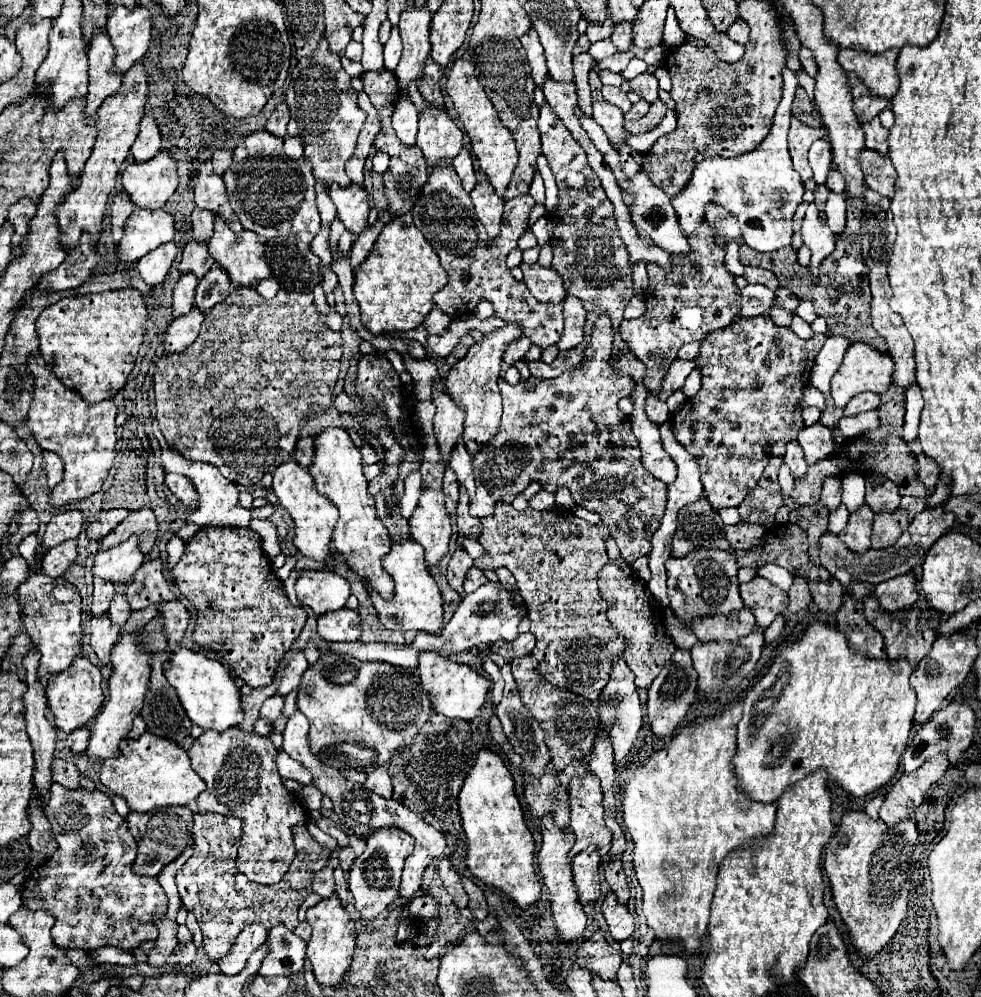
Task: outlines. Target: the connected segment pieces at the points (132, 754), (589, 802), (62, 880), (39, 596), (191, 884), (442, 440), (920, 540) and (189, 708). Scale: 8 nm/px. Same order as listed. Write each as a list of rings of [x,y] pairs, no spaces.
[[[150,732],[142,734],[138,740],[122,740],[120,756],[102,764],[100,780],[108,790],[126,798],[130,810],[136,812],[150,812],[160,806],[186,806],[188,802],[196,800],[206,788],[204,780],[192,770],[184,748]]]
[[[588,772],[584,776],[572,778],[568,784],[568,794],[570,794],[570,828],[576,834],[570,858],[574,858],[580,850],[588,846],[596,848],[610,846],[612,834],[604,822],[602,790],[598,776]]]
[[[62,784],[50,786],[50,800],[46,804],[46,816],[52,824],[52,832],[58,842],[58,850],[36,868],[22,886],[24,906],[30,910],[46,910],[56,922],[52,928],[52,940],[58,948],[82,948],[96,950],[102,946],[116,946],[124,952],[136,950],[142,942],[154,940],[158,936],[152,916],[166,914],[166,894],[156,878],[138,876],[132,872],[132,862],[136,856],[136,840],[128,830],[128,822],[116,812],[108,794],[100,790],[76,788],[68,790]]]
[[[40,570],[36,574],[30,574],[28,580],[18,588],[18,598],[24,612],[24,630],[32,646],[40,652],[38,674],[46,676],[64,672],[82,648],[80,594],[66,580],[60,578],[58,582],[54,582]]]
[[[194,812],[194,854],[184,862],[176,874],[176,886],[180,900],[188,912],[196,916],[196,922],[204,934],[204,950],[210,960],[220,960],[228,954],[236,936],[248,924],[264,924],[268,930],[276,924],[284,924],[288,930],[298,926],[298,908],[304,898],[312,894],[312,878],[320,872],[328,858],[330,850],[320,846],[308,832],[306,824],[294,826],[294,846],[296,858],[290,864],[290,870],[274,886],[260,886],[250,882],[236,868],[236,852],[240,848],[242,822],[234,816],[222,816],[212,812]]]
[[[434,390],[434,404],[436,404],[436,416],[434,416],[434,432],[438,438],[440,454],[444,460],[448,460],[456,438],[462,436],[462,424],[464,424],[464,408],[452,400],[452,396],[446,390]]]
[[[944,502],[940,506],[934,506],[934,508],[926,508],[924,512],[916,514],[914,520],[910,522],[908,530],[898,538],[898,542],[890,548],[884,548],[884,550],[866,550],[864,554],[856,554],[852,552],[836,534],[832,532],[824,532],[818,540],[818,548],[820,548],[820,564],[842,584],[842,586],[848,586],[852,584],[854,580],[858,582],[870,582],[872,586],[888,580],[888,578],[894,578],[894,576],[900,576],[900,574],[908,574],[914,566],[922,564],[928,548],[940,538],[940,534],[944,534],[946,530],[952,528],[954,524],[954,514],[952,512],[946,512],[944,510]]]
[[[178,648],[172,654],[172,660],[164,664],[164,674],[168,682],[176,688],[178,698],[188,714],[188,718],[202,726],[204,730],[216,730],[224,732],[228,728],[240,726],[244,722],[244,710],[240,702],[238,686],[234,684],[234,678],[228,668],[224,668],[218,660],[206,658],[202,652],[192,652],[186,648]]]

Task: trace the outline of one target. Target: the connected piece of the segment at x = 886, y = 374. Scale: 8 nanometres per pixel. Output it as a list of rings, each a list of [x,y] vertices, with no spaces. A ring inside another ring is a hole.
[[[854,342],[844,354],[842,368],[836,372],[832,378],[832,398],[836,406],[846,406],[856,394],[862,392],[874,392],[874,394],[884,394],[890,384],[892,384],[892,372],[894,372],[894,362],[888,354],[878,352],[870,344],[864,342]]]

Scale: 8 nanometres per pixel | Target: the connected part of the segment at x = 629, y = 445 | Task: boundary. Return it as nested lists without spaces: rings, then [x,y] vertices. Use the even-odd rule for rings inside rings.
[[[602,314],[594,322],[590,342],[584,350],[582,366],[566,370],[552,380],[530,376],[516,386],[510,386],[504,378],[498,380],[504,400],[504,414],[500,420],[500,430],[496,432],[496,436],[492,436],[492,440],[488,440],[486,448],[476,452],[472,462],[476,476],[476,496],[470,502],[472,516],[492,516],[494,504],[502,496],[510,494],[510,490],[522,492],[530,482],[542,484],[542,490],[550,494],[554,494],[558,488],[568,488],[578,506],[584,506],[586,510],[598,514],[610,528],[614,540],[618,542],[620,554],[628,564],[634,564],[640,556],[646,556],[650,552],[650,536],[652,532],[656,532],[666,508],[666,484],[644,472],[644,466],[640,462],[640,448],[628,424],[628,416],[618,408],[618,400],[630,396],[634,380],[628,374],[614,370],[610,358],[612,342],[614,336],[610,316]]]

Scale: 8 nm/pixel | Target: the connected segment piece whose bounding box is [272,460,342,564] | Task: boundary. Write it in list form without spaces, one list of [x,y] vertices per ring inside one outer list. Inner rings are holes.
[[[286,460],[284,464],[280,464],[274,470],[274,484],[272,490],[276,492],[276,496],[280,498],[282,508],[286,508],[296,524],[296,538],[294,538],[294,546],[308,558],[314,560],[326,560],[332,564],[342,564],[342,560],[338,556],[332,556],[328,552],[328,544],[330,544],[330,536],[334,530],[334,524],[338,520],[338,512],[336,508],[330,504],[330,500],[320,494],[316,490],[316,480],[310,474],[308,468],[302,468],[296,460]]]

